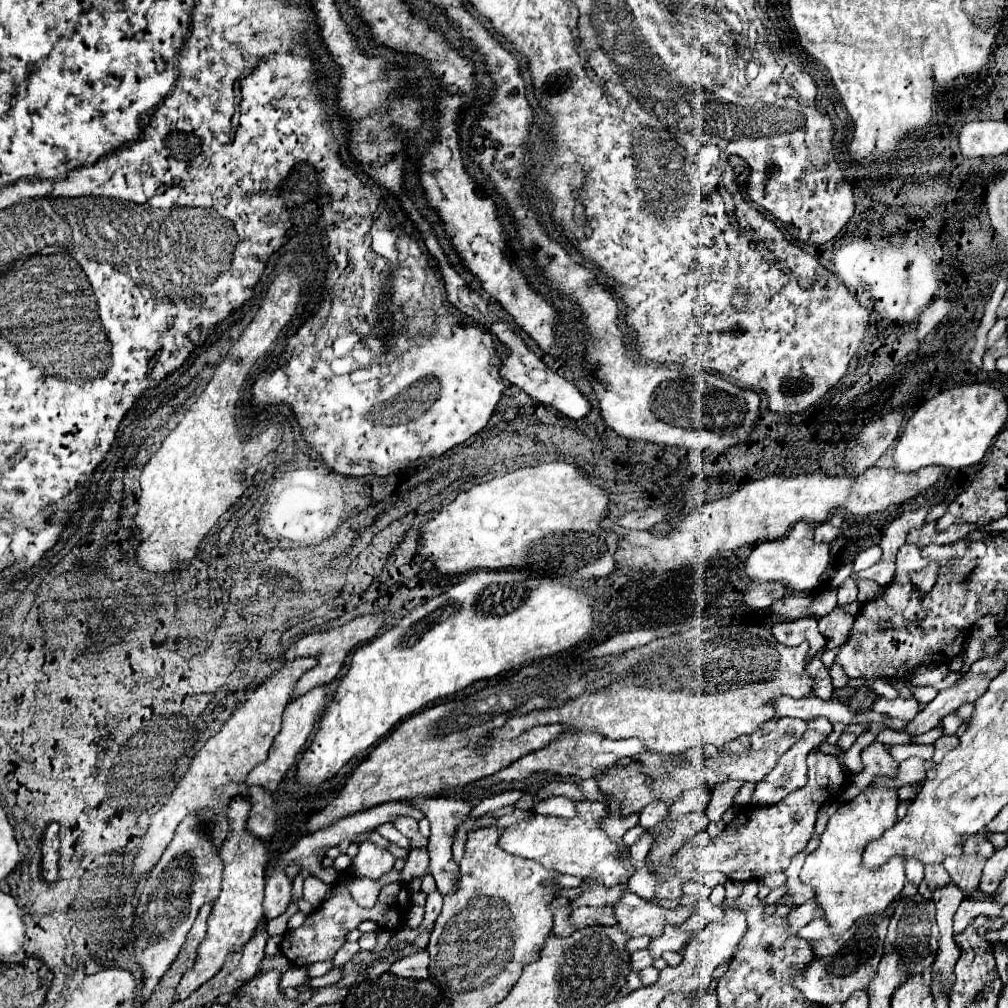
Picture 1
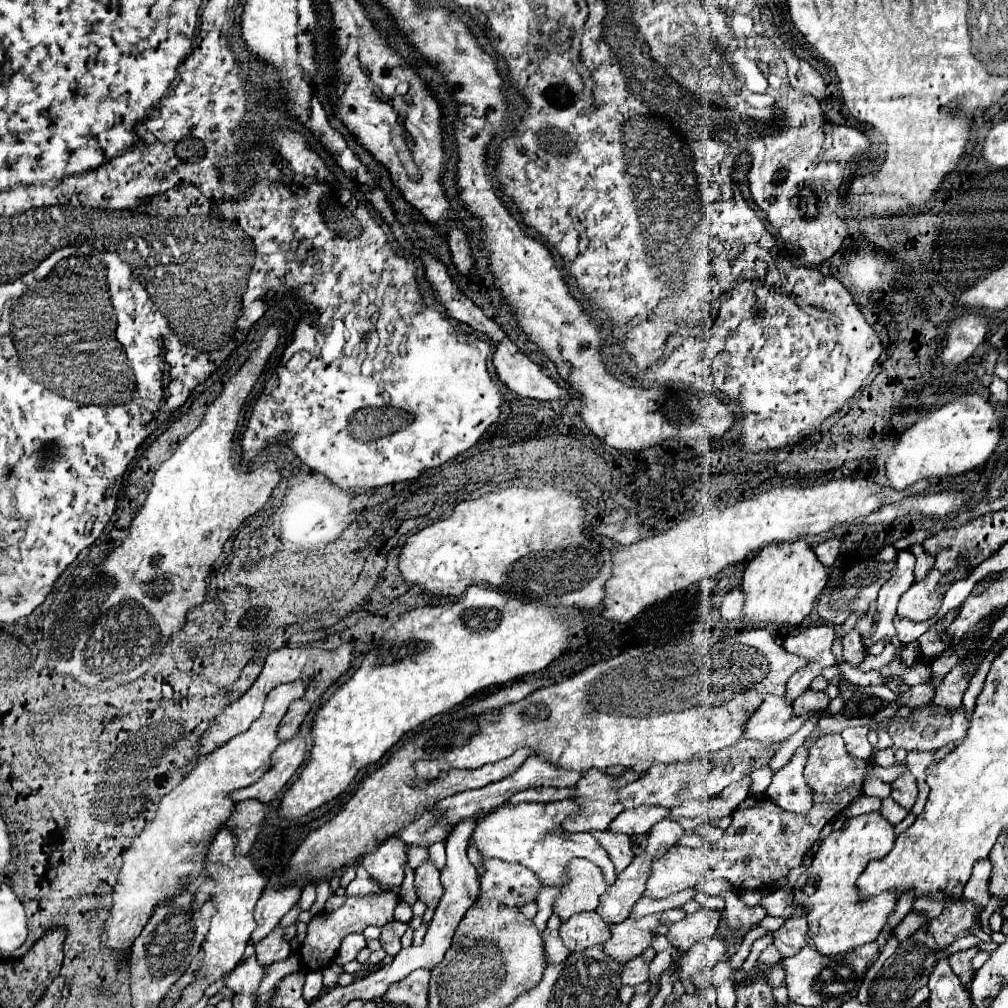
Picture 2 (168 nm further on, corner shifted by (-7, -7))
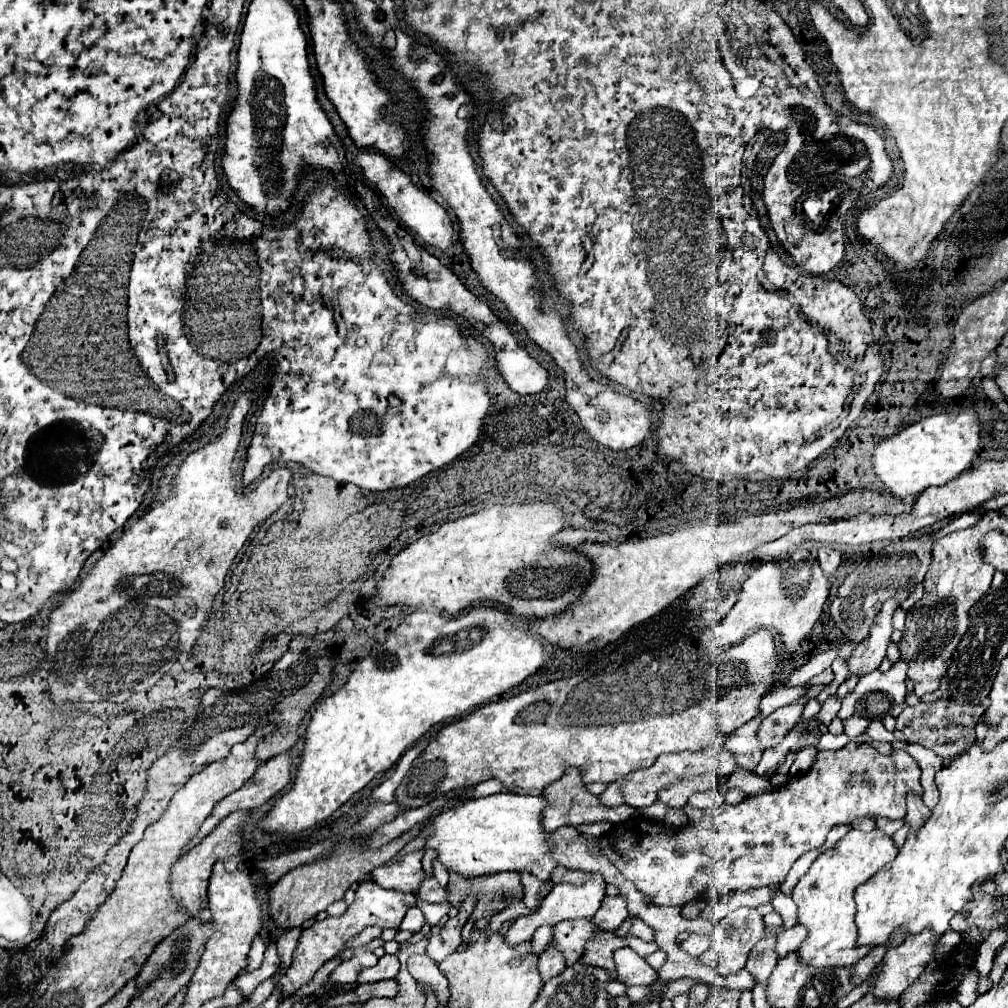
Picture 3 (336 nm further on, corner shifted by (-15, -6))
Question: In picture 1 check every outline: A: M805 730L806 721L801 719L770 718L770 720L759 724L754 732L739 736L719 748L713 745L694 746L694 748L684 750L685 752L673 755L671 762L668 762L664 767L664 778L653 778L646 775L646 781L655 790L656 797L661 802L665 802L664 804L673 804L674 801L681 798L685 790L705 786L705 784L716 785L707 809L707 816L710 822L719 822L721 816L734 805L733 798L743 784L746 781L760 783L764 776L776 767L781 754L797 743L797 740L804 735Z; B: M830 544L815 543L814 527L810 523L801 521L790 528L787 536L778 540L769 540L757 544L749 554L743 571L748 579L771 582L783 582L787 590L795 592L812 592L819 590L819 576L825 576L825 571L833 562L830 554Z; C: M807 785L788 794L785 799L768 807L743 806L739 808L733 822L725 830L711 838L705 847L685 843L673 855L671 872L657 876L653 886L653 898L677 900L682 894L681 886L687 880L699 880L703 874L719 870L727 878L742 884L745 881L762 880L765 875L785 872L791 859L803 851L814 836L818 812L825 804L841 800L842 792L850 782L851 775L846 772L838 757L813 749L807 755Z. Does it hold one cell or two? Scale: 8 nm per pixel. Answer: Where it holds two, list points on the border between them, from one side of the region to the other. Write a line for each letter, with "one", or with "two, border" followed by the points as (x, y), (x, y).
A: two, border (745, 781), (738, 778), (726, 779), (716, 785)
B: one
C: one

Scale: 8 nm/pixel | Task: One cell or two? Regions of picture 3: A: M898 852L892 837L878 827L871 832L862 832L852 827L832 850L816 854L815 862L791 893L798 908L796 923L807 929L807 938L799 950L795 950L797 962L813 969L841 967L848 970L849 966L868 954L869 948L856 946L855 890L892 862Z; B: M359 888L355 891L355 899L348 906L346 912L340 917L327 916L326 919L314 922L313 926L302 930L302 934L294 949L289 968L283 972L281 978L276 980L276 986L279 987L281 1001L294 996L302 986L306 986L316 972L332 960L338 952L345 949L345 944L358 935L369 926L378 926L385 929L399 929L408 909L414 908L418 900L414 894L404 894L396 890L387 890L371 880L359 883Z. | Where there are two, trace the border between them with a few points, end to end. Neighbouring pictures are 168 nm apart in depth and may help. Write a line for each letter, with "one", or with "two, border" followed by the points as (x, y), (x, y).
A: one
B: one

